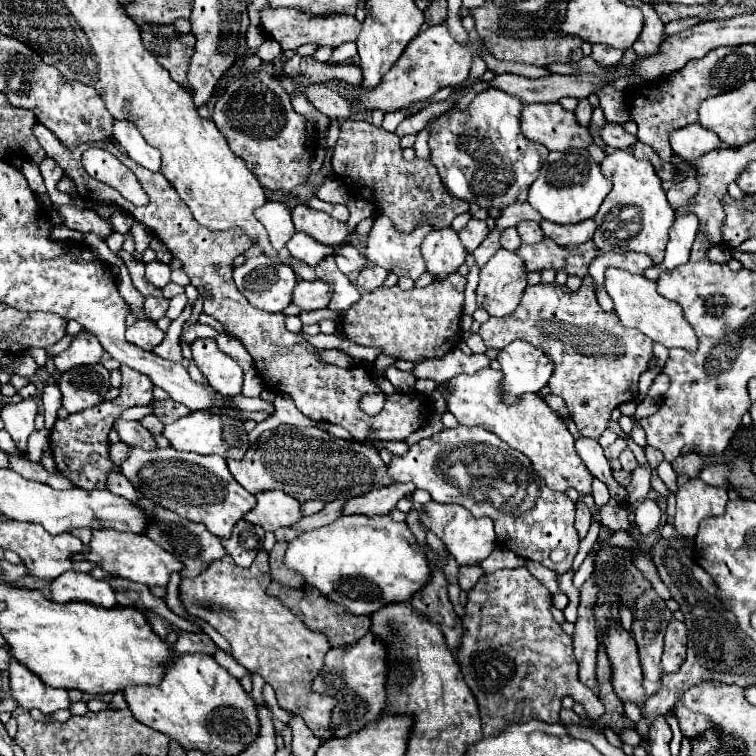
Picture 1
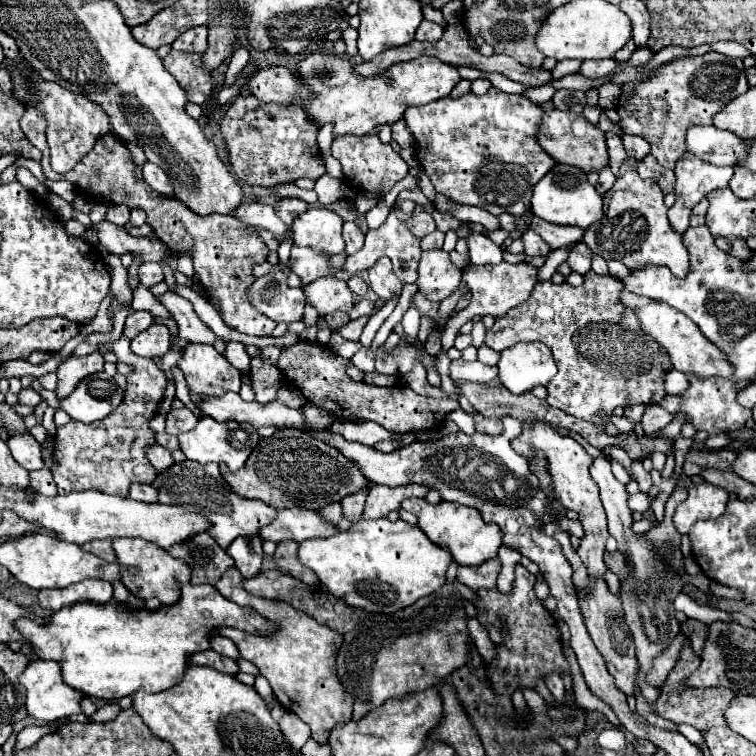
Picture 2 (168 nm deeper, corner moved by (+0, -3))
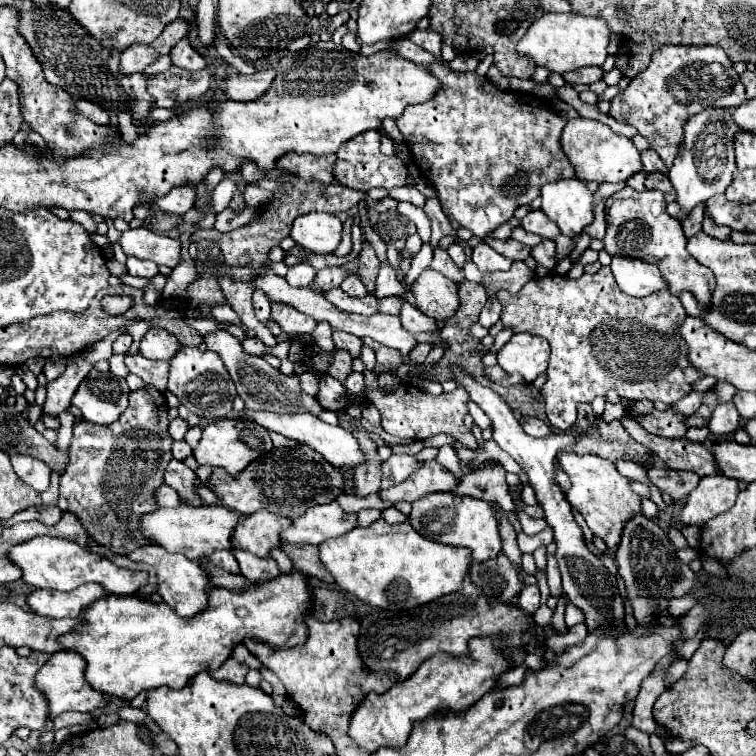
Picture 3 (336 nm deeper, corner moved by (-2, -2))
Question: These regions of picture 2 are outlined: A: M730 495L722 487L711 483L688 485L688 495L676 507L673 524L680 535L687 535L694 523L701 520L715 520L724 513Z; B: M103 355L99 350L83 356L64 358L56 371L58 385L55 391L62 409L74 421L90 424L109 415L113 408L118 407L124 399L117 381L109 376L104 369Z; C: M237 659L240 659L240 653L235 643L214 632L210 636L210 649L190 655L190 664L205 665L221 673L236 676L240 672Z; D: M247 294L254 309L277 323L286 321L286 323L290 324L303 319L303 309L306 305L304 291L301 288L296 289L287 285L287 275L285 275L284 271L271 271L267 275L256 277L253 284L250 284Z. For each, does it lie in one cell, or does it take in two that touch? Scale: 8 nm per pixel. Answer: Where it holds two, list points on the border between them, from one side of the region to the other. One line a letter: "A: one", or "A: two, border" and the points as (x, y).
A: one
B: two, border (102, 371), (86, 375), (68, 394), (59, 400)
C: two, border (210, 648), (223, 654), (235, 660)
D: one

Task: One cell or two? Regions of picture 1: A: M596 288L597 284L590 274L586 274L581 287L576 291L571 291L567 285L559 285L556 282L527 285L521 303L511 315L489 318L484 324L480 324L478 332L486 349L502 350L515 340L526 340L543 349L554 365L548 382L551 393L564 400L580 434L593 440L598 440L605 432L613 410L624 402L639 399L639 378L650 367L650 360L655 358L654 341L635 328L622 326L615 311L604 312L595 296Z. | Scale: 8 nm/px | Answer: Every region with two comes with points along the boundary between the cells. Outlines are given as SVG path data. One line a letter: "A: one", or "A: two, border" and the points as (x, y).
A: one

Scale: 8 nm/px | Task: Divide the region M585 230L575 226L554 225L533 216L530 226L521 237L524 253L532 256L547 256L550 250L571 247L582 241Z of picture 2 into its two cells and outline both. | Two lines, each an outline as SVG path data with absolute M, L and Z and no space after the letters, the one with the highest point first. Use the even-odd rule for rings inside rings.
M533 216L533 220L528 228L538 233L543 241L549 245L550 250L571 247L578 241L582 241L585 234L585 230L580 227L554 225L535 216Z
M527 228L521 237L524 243L524 253L532 256L547 256L550 253L550 247L533 229Z

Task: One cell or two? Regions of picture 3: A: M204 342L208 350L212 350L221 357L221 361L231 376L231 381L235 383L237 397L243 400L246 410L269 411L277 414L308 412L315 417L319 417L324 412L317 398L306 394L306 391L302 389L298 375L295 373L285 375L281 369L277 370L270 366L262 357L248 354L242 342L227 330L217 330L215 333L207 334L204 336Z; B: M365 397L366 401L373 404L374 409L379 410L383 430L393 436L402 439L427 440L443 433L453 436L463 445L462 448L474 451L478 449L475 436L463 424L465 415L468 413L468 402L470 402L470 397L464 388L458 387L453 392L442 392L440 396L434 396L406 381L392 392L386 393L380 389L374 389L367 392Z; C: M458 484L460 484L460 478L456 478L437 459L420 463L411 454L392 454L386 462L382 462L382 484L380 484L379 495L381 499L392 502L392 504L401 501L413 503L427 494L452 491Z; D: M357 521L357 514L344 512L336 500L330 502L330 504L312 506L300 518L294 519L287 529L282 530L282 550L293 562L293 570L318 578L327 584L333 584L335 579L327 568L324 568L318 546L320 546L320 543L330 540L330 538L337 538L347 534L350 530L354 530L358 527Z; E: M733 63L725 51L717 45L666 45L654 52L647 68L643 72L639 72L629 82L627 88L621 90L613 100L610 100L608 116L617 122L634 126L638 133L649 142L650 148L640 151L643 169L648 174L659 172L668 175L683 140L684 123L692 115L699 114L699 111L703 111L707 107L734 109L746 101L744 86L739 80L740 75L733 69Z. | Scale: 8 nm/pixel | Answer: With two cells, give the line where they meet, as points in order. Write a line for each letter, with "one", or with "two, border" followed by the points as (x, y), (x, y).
A: one
B: one
C: two, border (420, 463), (404, 480), (385, 489), (380, 489)
D: two, border (282, 543), (295, 541), (298, 544), (311, 543), (317, 546)
E: two, border (650, 148), (659, 157), (669, 167)

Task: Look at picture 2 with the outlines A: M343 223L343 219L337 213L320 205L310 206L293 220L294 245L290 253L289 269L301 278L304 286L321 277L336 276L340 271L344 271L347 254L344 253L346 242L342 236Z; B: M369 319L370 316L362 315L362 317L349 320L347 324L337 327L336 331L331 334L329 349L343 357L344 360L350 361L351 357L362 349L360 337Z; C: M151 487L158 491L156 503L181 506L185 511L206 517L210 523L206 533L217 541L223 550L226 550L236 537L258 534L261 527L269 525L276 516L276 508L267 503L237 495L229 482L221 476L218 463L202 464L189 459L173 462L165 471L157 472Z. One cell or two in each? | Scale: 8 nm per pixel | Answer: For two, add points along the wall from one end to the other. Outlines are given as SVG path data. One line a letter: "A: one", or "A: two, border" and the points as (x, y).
A: two, border (294, 245), (310, 246), (317, 251), (324, 251), (330, 254), (343, 252)
B: two, border (335, 332), (338, 332), (347, 339), (359, 340)
C: one

